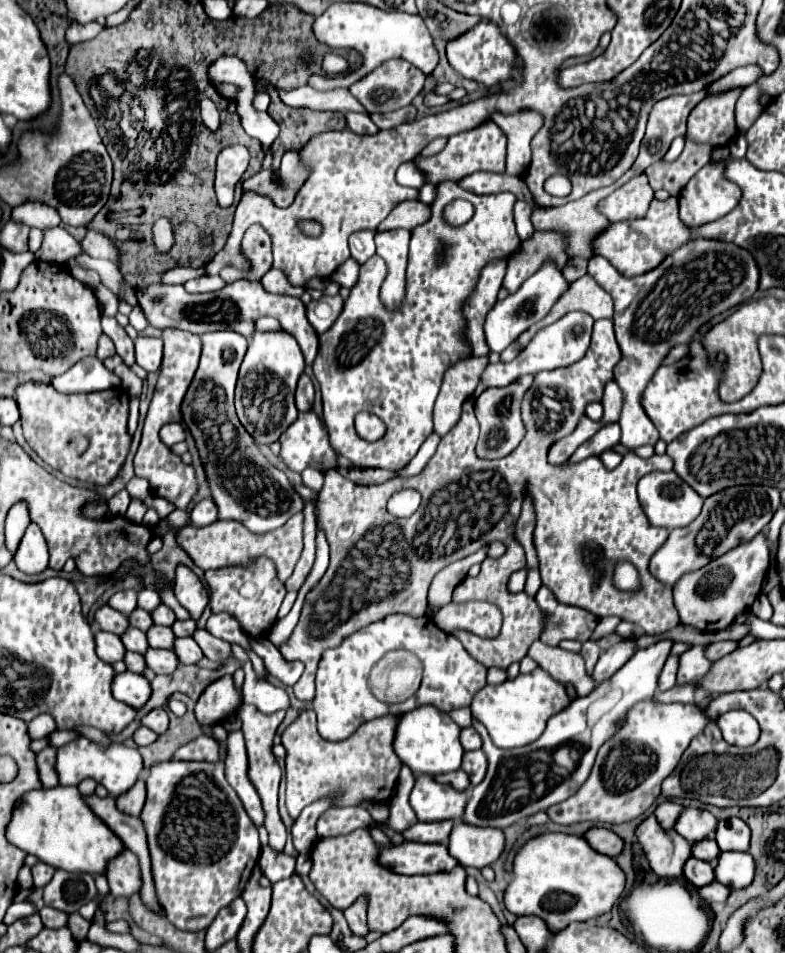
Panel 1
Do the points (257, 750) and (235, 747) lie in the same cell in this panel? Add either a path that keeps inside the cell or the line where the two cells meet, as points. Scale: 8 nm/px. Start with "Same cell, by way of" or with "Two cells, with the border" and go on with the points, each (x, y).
Two cells, with the border (241, 730), (245, 739), (248, 756), (248, 779), (252, 782), (256, 793), (260, 796), (261, 808), (264, 810), (263, 825)

